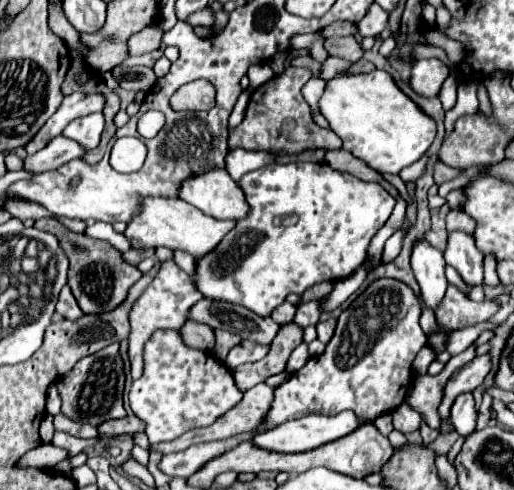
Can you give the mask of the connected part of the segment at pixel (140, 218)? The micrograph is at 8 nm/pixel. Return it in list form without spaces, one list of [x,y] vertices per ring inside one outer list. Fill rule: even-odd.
[[[152,196],[140,202],[136,216],[132,216],[132,220],[126,224],[124,236],[130,240],[130,246],[136,250],[168,246],[170,250],[190,252],[196,258],[208,254],[232,226],[234,226],[232,220],[216,220],[212,216],[206,216],[180,198]]]

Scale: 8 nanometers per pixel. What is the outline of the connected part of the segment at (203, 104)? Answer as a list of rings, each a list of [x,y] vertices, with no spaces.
[[[194,80],[176,90],[170,100],[170,106],[176,112],[210,110],[215,105],[215,93],[214,86],[208,80]]]

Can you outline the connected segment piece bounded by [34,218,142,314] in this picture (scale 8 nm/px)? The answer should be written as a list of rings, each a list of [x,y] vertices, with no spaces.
[[[42,218],[42,220],[34,222],[34,228],[54,234],[60,240],[62,248],[66,250],[66,256],[70,258],[68,286],[84,314],[102,314],[102,312],[110,312],[112,308],[120,306],[126,300],[130,286],[136,284],[142,276],[142,272],[138,268],[126,264],[122,260],[122,254],[118,250],[114,250],[108,242],[90,238],[86,234],[70,232],[56,218]]]

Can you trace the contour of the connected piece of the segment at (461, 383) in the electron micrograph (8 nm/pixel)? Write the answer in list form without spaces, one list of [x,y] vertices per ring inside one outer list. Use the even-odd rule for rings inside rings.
[[[484,354],[484,356],[476,356],[472,362],[464,364],[462,368],[458,368],[452,374],[452,378],[448,380],[446,390],[444,390],[444,400],[440,404],[442,420],[446,420],[450,416],[450,408],[454,404],[456,396],[460,396],[464,392],[474,392],[476,388],[480,388],[490,370],[492,370],[492,358],[488,354]]]

